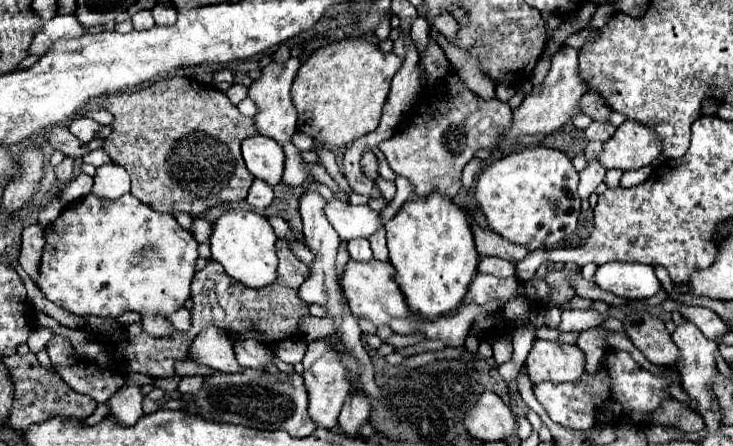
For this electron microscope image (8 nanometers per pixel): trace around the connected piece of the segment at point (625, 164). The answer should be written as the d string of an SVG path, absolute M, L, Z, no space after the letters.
M625 120L595 156L595 160L607 170L619 168L623 172L639 170L653 164L657 158L659 142L655 140L655 132L643 128L643 124L635 124L635 120Z

